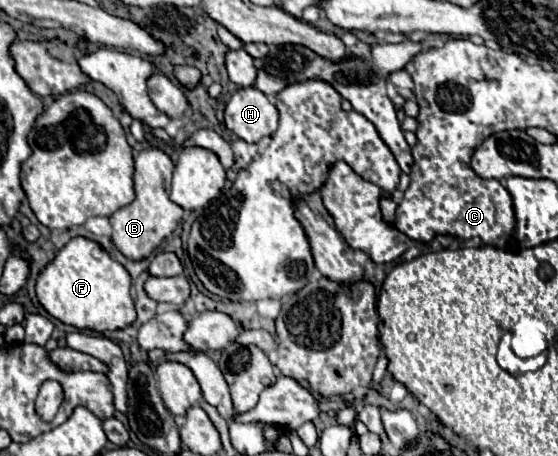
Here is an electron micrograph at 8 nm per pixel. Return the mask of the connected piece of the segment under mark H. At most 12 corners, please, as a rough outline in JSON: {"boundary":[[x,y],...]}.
{"boundary":[[240,88],[224,110],[228,130],[260,142],[278,110],[258,88]]}

